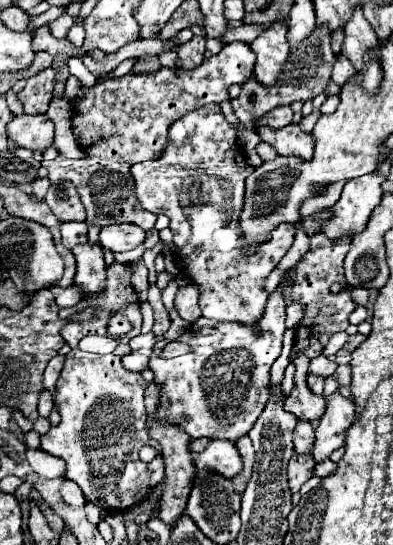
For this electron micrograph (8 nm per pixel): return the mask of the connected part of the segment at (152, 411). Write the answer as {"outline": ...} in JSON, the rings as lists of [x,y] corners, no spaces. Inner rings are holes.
{"outline":[[[150,382],[148,388],[146,388],[146,412],[148,412],[148,418],[152,420],[150,422],[150,438],[160,444],[162,458],[166,462],[166,478],[162,482],[158,518],[164,524],[168,524],[170,528],[174,528],[176,520],[182,516],[182,512],[186,508],[186,502],[188,502],[188,496],[190,496],[190,490],[192,490],[192,484],[194,484],[194,478],[196,478],[196,468],[192,464],[192,456],[190,456],[190,450],[188,450],[190,438],[186,438],[184,432],[180,432],[180,428],[158,428],[160,424],[156,424],[156,400],[160,400],[160,394],[156,392],[156,384]]]}

